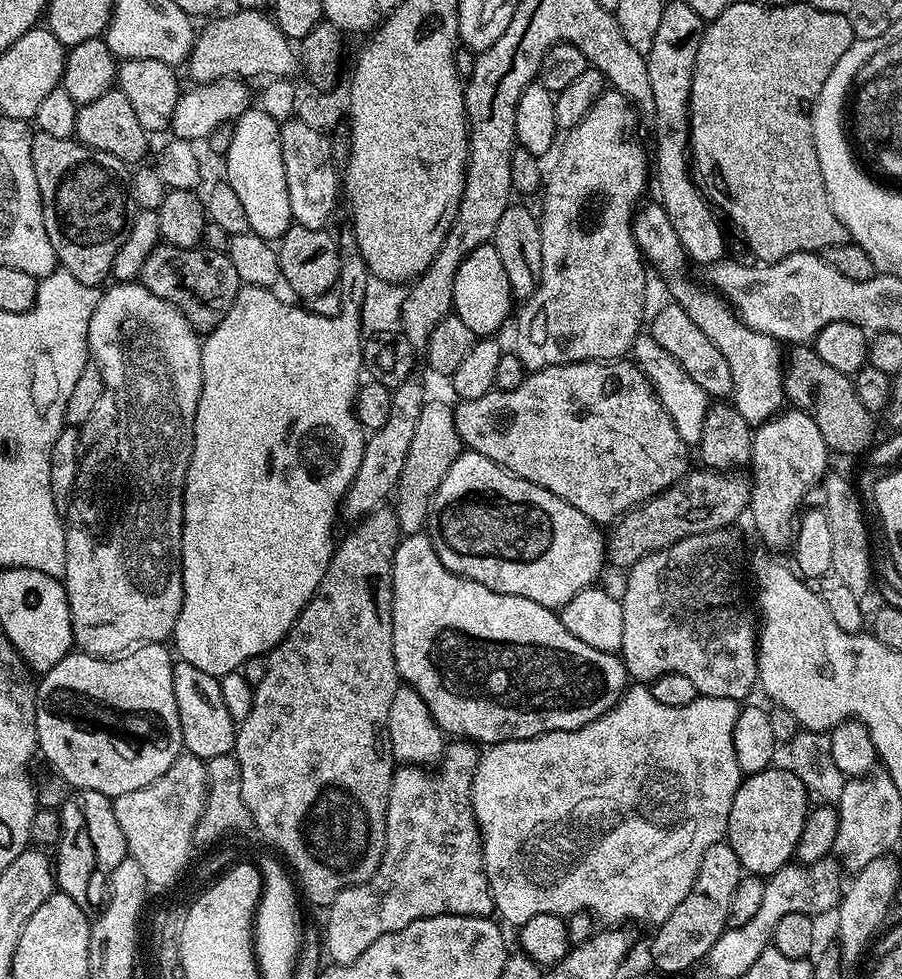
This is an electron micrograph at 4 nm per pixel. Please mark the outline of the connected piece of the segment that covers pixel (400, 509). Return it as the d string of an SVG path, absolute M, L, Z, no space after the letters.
M432 398L425 399L422 415L418 417L418 427L414 429L414 439L410 441L410 450L406 454L406 462L402 466L400 481L396 483L394 493L394 501L396 500L394 511L404 536L413 536L416 532L425 531L438 486L442 486L446 470L454 466L461 451L462 445L453 405L443 404L442 401Z

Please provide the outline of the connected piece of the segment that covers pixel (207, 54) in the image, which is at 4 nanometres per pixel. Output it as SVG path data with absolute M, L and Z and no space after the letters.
M255 8L232 10L221 20L212 18L196 33L192 52L188 55L186 69L196 84L209 84L225 78L292 78L302 65L293 41L278 34L276 21L271 15Z

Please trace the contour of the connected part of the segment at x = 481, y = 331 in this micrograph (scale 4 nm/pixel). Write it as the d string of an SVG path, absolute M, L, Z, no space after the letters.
M491 243L475 248L466 258L466 262L462 262L462 266L458 266L458 274L454 278L452 307L454 315L462 318L462 322L466 322L466 326L470 326L470 330L477 338L491 337L507 322L508 315L510 315L510 320L514 312L510 278L506 278L502 258L498 258L498 250L492 247Z

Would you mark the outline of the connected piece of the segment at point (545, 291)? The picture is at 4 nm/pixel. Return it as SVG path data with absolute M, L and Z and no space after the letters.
M605 90L594 102L594 106L567 133L568 136L559 145L560 157L556 160L552 172L547 173L546 183L542 188L542 197L544 196L544 209L539 209L538 219L540 221L540 233L542 234L542 278L538 290L529 300L523 301L519 305L516 320L516 345L514 351L516 357L524 364L529 373L537 372L540 368L549 368L559 364L577 364L583 360L618 360L627 357L632 351L632 343L637 336L641 335L642 328L640 323L644 320L644 299L648 296L648 276L644 273L646 261L640 255L640 247L634 242L632 233L632 215L635 214L638 205L641 203L640 195L644 192L644 187L650 184L650 160L644 157L644 148L636 140L631 140L624 131L632 124L633 105L622 93L615 90Z

